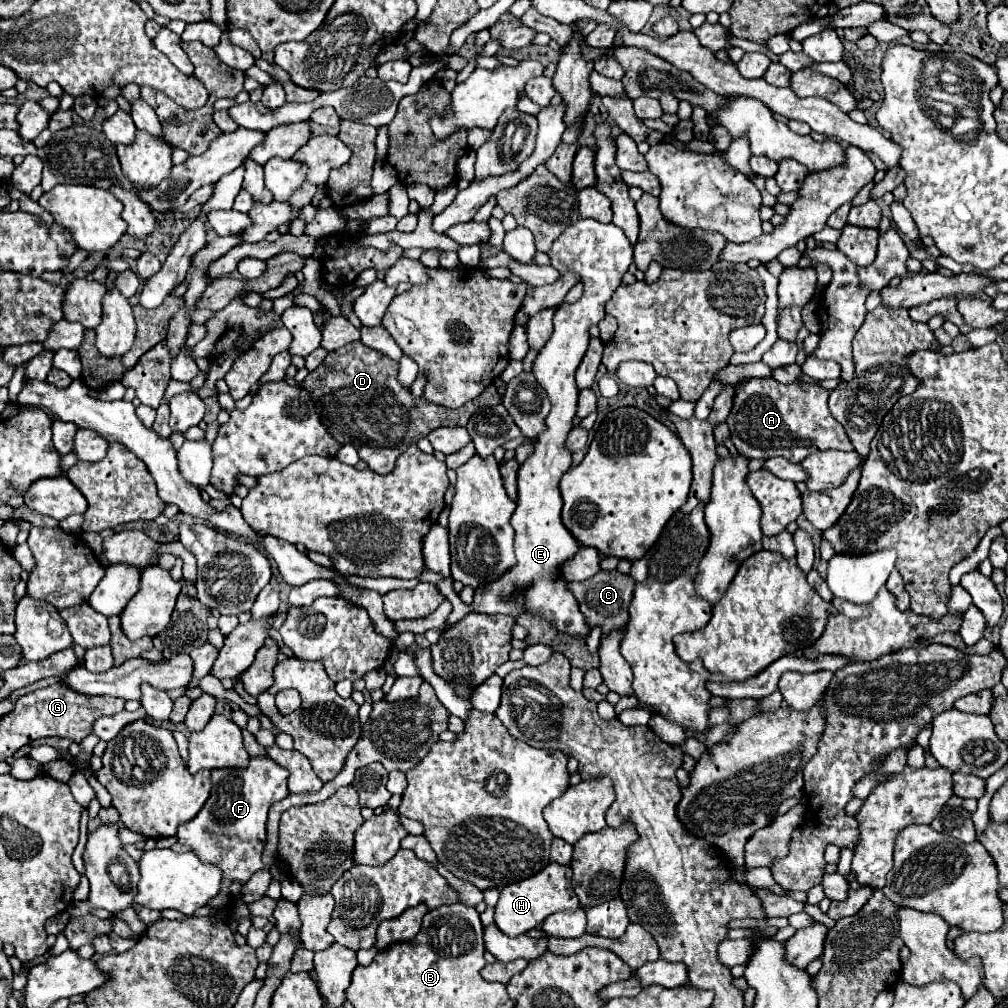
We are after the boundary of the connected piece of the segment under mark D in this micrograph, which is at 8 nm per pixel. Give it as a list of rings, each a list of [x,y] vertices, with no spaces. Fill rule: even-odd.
[[[351,342],[329,352],[323,364],[303,380],[303,388],[313,394],[315,410],[333,438],[341,444],[353,444],[359,450],[361,460],[377,474],[389,474],[395,468],[395,460],[435,428],[465,426],[479,404],[495,406],[501,402],[495,384],[489,384],[477,400],[471,400],[457,410],[437,406],[427,398],[415,398],[409,388],[403,388],[397,380],[397,370],[397,360],[367,348],[363,342]]]

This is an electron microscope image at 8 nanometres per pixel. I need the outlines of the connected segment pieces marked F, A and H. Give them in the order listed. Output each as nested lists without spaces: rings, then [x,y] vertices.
[[[251,756],[247,768],[221,768],[211,772],[213,790],[201,812],[191,820],[189,826],[181,824],[177,840],[191,846],[191,850],[201,856],[203,862],[215,864],[223,870],[221,896],[215,896],[209,906],[223,910],[233,902],[229,886],[233,880],[245,884],[257,870],[265,864],[261,860],[265,846],[265,824],[271,804],[279,802],[289,794],[287,790],[289,770],[275,764],[269,756]]]
[[[751,378],[749,382],[743,382],[743,386],[737,388],[737,396],[733,400],[731,414],[727,418],[731,440],[739,452],[745,452],[749,458],[773,458],[783,456],[789,462],[803,462],[809,454],[821,452],[821,450],[851,450],[849,438],[845,436],[841,424],[831,416],[827,406],[829,392],[821,388],[819,384],[805,384],[805,382],[793,382],[793,384],[781,384],[773,378]]]
[[[551,862],[535,876],[529,876],[521,882],[513,882],[501,888],[499,902],[495,906],[495,924],[507,936],[519,936],[519,934],[529,932],[531,928],[537,928],[553,912],[569,910],[569,908],[579,908],[577,896],[569,884],[569,866],[559,866]]]

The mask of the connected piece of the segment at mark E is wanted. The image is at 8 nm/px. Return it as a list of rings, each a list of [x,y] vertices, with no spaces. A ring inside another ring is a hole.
[[[579,220],[569,226],[551,246],[549,250],[551,266],[559,272],[577,272],[583,278],[583,298],[575,304],[561,304],[555,314],[553,336],[541,348],[533,374],[537,382],[545,388],[547,398],[551,402],[551,412],[545,418],[545,432],[541,432],[535,440],[535,452],[519,466],[519,498],[517,510],[511,518],[511,526],[515,528],[515,556],[517,566],[501,576],[497,582],[489,586],[481,586],[475,592],[473,604],[465,606],[465,612],[473,608],[473,612],[483,614],[511,614],[517,616],[521,610],[529,610],[531,614],[541,614],[545,620],[555,624],[561,632],[567,634],[589,634],[585,626],[585,618],[577,608],[577,600],[565,588],[567,582],[559,578],[561,562],[575,556],[581,548],[577,540],[569,534],[569,530],[561,522],[561,492],[559,480],[571,468],[573,454],[565,448],[565,440],[569,430],[573,428],[573,418],[577,414],[577,384],[575,370],[585,356],[585,348],[589,344],[589,326],[597,324],[605,316],[605,302],[621,284],[623,274],[633,262],[633,246],[621,232],[621,228],[613,224],[601,224],[597,220]],[[513,584],[527,584],[523,592],[517,592]],[[485,592],[485,594],[483,594]],[[517,596],[517,598],[511,598]]]

